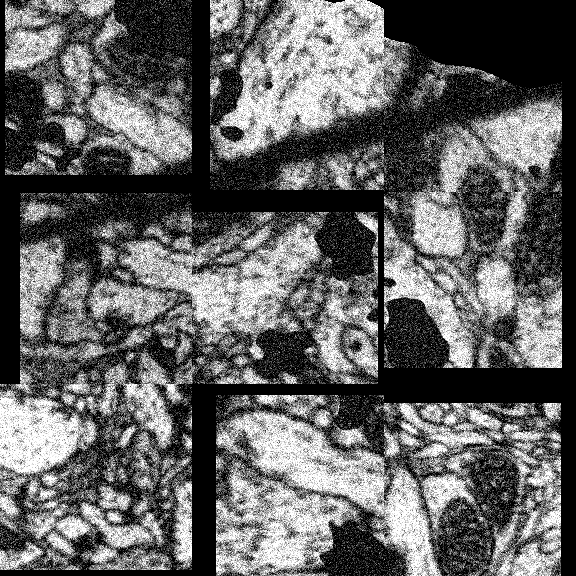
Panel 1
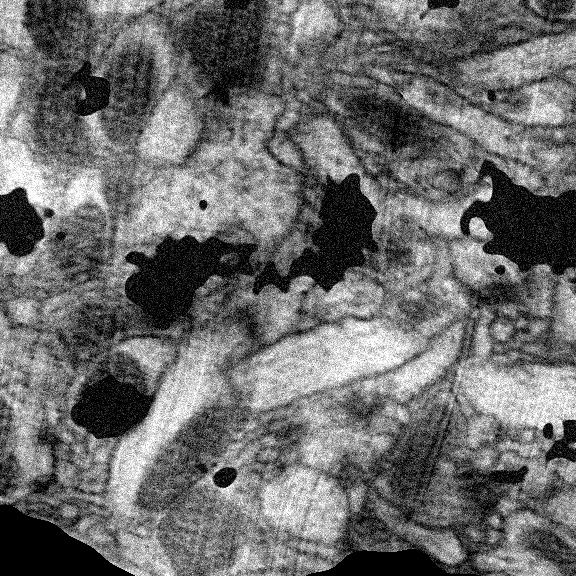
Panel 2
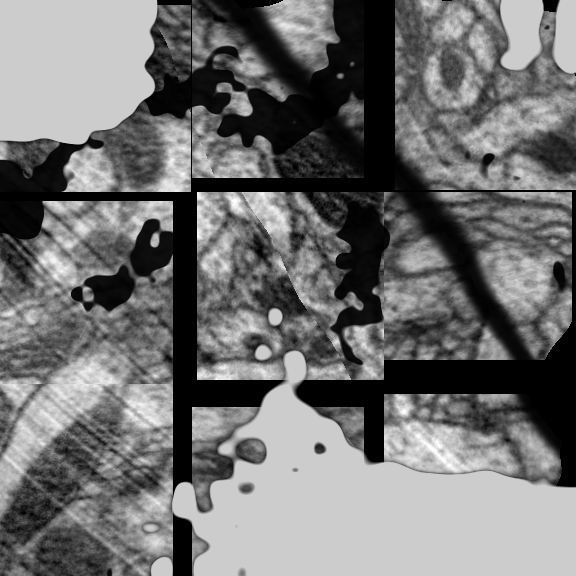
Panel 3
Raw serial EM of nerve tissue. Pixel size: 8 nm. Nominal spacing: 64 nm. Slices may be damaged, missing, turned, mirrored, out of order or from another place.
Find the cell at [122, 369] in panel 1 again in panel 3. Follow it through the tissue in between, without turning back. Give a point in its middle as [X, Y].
[426, 352]

